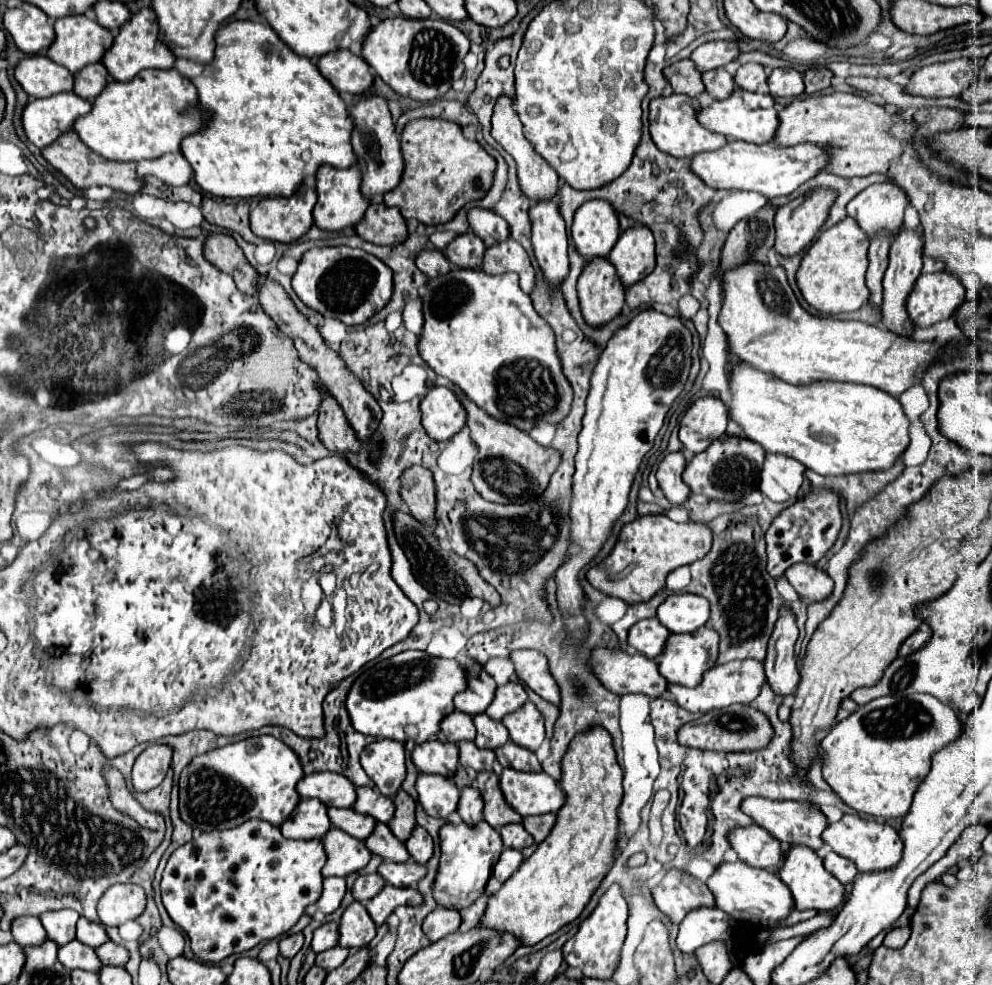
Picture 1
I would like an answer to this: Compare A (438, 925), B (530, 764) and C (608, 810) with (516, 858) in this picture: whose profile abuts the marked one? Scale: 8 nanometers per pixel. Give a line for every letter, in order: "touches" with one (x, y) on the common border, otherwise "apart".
A: touches (449, 907)
B: apart
C: touches (515, 872)

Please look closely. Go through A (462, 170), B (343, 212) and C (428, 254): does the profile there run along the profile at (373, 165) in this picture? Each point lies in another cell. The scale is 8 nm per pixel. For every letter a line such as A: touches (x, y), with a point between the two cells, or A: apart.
A: touches (402, 169)
B: touches (361, 183)
C: apart

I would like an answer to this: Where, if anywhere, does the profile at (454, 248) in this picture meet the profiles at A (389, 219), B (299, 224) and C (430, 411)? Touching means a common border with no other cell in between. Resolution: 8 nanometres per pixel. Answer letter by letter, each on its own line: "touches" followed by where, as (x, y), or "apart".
A: apart
B: apart
C: apart

